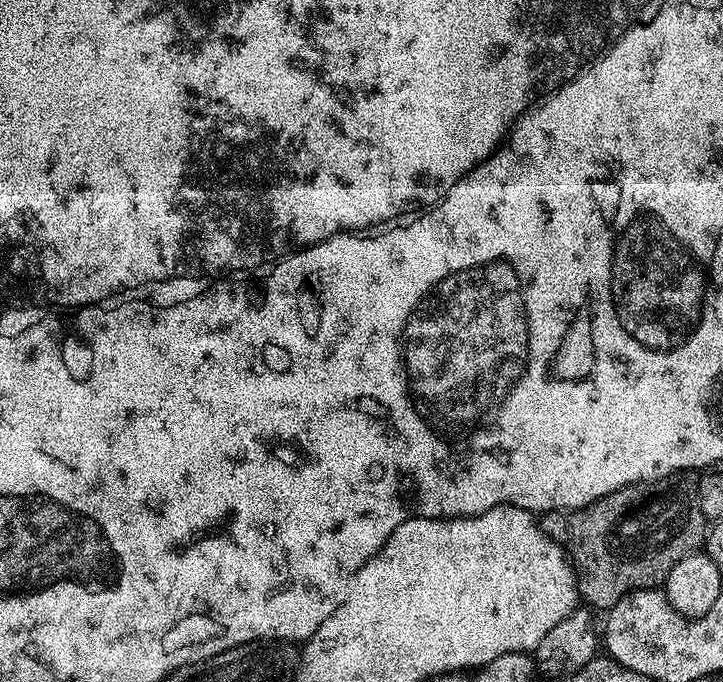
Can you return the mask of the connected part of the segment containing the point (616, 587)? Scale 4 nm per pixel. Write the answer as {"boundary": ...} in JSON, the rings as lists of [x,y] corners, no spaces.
{"boundary":[[[684,478],[628,484],[584,508],[543,513],[542,527],[564,549],[576,573],[576,591],[585,605],[607,610],[637,588],[663,585],[670,570],[674,570],[682,558],[701,551],[706,540],[706,518],[700,509],[700,501],[696,498],[696,484],[680,479]]]}

